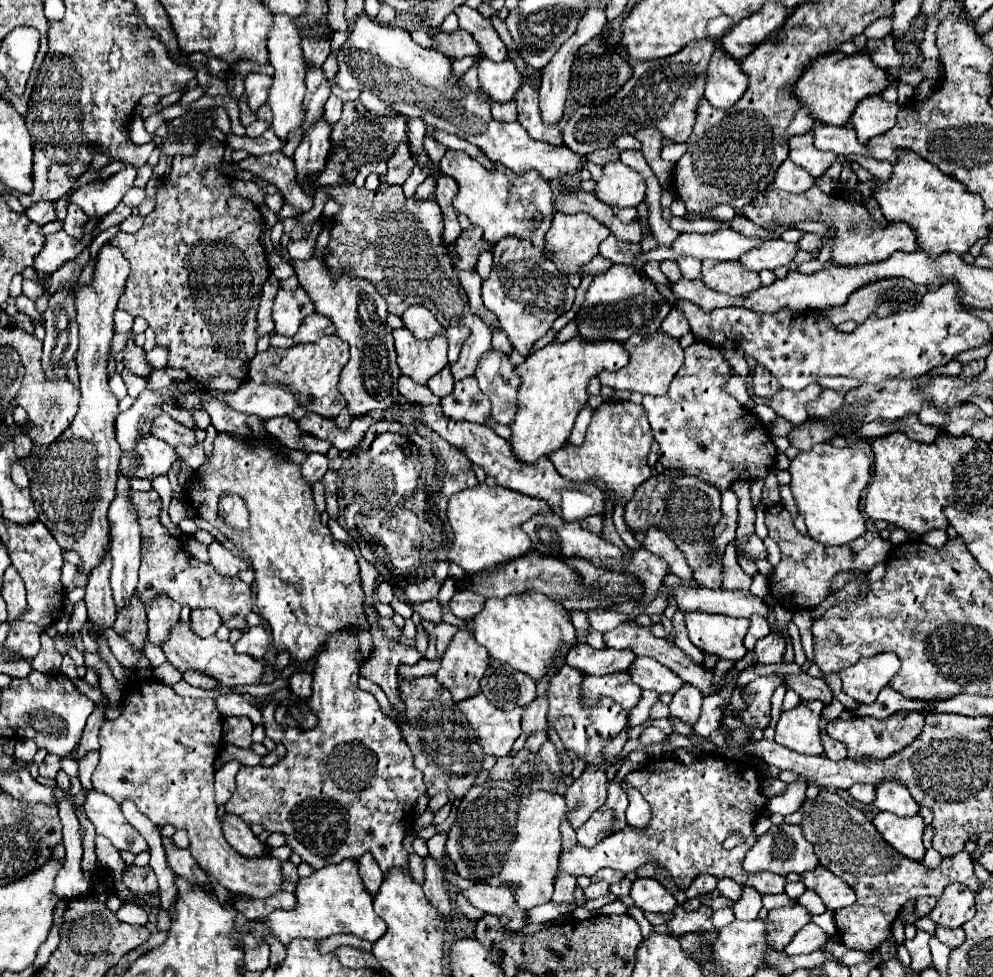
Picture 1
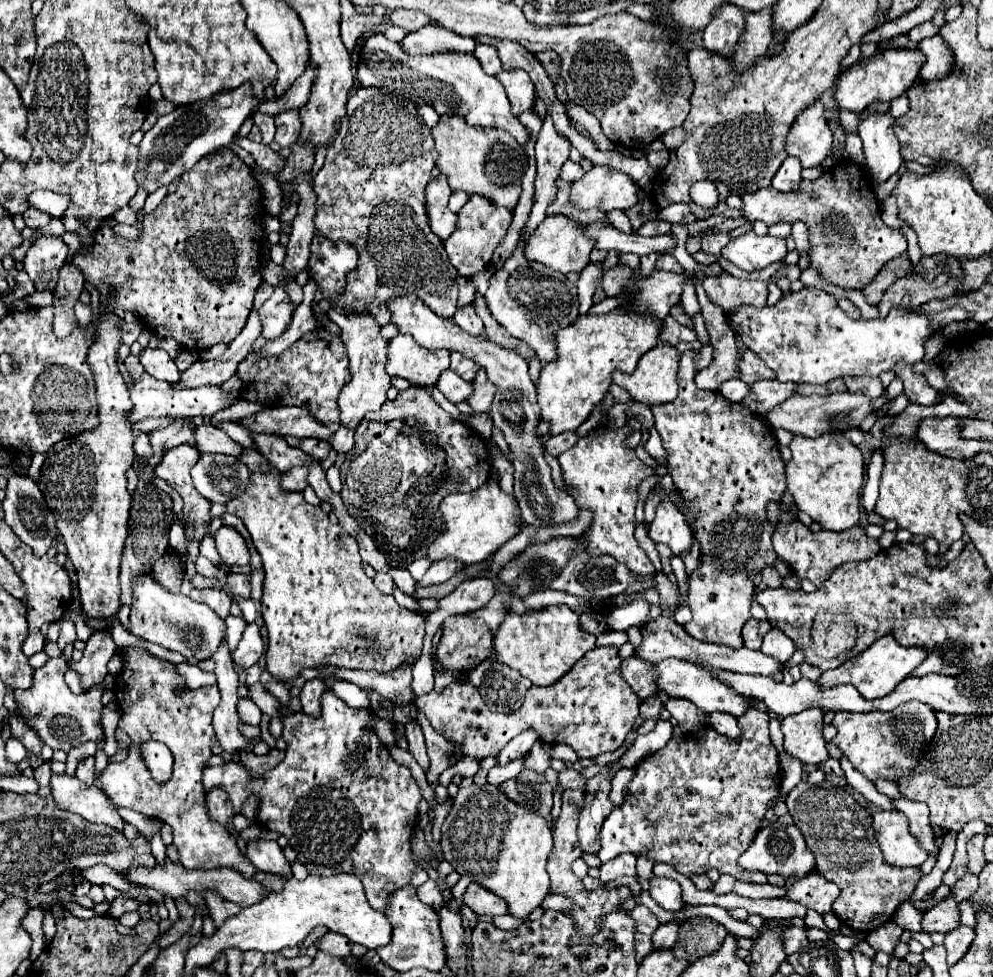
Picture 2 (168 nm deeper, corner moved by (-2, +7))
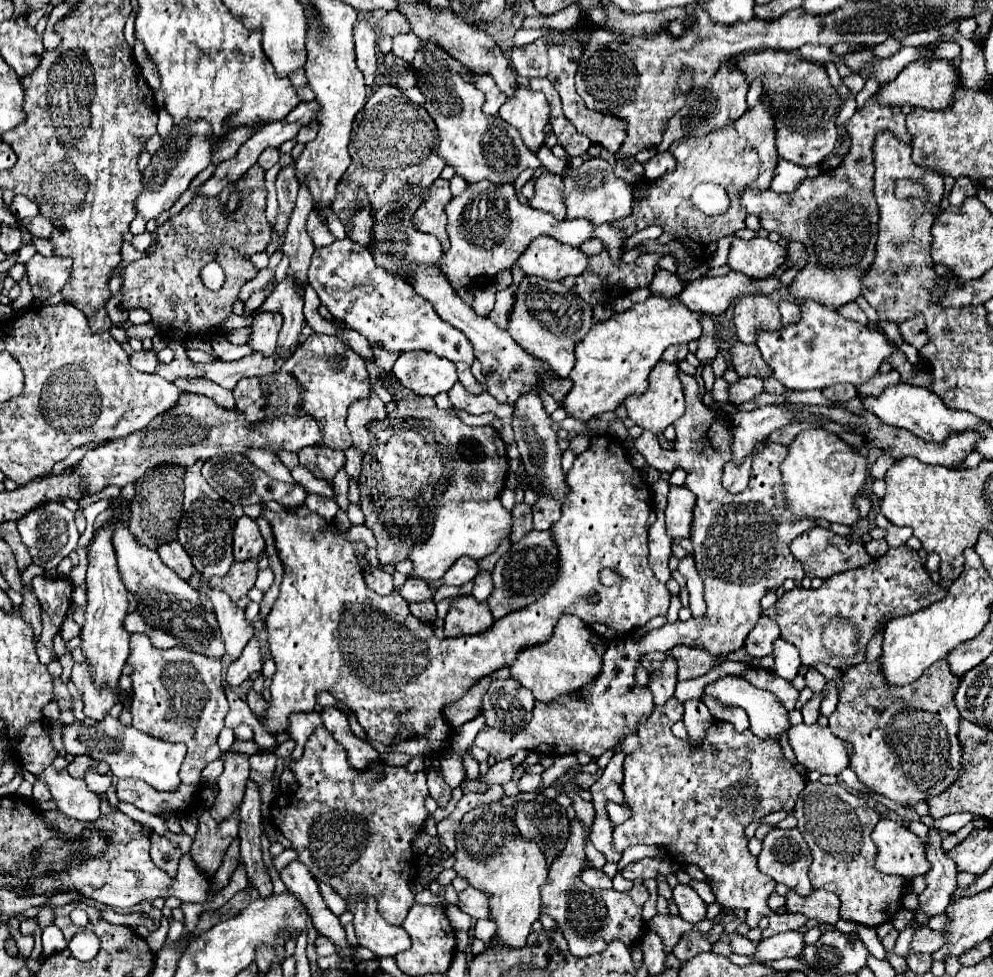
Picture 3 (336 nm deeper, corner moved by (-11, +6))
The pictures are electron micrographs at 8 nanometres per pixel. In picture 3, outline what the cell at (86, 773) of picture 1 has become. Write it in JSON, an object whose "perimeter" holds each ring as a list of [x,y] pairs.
{"perimeter":[[[94,768],[86,772],[86,778],[84,778],[84,780],[86,780],[88,788],[90,788],[94,794],[102,794],[102,792],[106,792],[106,788],[110,786],[110,776],[98,774]]]}

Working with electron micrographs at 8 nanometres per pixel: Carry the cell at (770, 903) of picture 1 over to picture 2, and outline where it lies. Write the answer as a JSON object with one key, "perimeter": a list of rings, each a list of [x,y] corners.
{"perimeter":[[[808,909],[804,918],[805,924],[808,927],[815,927],[828,932],[828,928],[823,921],[823,916],[814,910]]]}

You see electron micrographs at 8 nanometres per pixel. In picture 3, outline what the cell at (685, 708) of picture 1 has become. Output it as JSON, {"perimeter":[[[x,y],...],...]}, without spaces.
{"perimeter":[[[702,700],[684,702],[684,726],[688,730],[688,742],[692,746],[702,744],[704,734],[712,722],[714,718]]]}

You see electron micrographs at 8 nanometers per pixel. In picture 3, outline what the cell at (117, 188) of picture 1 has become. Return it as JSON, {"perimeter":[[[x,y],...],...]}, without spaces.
{"perimeter":[[[14,196],[12,204],[10,204],[10,210],[12,210],[16,220],[26,220],[26,218],[32,218],[32,216],[38,214],[36,202],[28,200],[26,196]]]}

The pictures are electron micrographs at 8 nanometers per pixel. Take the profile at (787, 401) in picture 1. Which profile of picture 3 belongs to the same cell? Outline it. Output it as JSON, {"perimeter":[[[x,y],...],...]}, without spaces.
{"perimeter":[[[746,376],[746,378],[740,378],[738,382],[730,384],[728,386],[728,400],[730,400],[730,404],[738,406],[738,404],[742,404],[742,402],[746,402],[746,400],[762,394],[764,392],[762,390],[762,382],[764,382],[762,378]]]}

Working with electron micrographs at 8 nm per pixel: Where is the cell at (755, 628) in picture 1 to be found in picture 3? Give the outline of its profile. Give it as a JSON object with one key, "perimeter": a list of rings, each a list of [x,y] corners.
{"perimeter":[[[762,616],[758,620],[758,624],[754,626],[754,630],[748,634],[744,648],[750,656],[754,658],[764,658],[772,652],[772,644],[774,640],[780,638],[780,628],[776,626],[776,622],[772,622],[770,618]]]}

